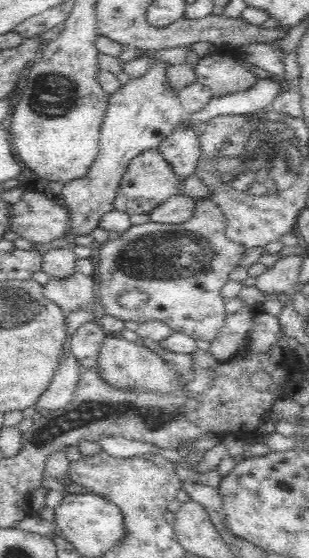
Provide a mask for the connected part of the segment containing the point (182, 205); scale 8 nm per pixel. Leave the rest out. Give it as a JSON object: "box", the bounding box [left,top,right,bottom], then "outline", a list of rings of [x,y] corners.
{"box":[149,192,196,224],"outline":[[[182,192],[153,208],[149,217],[151,221],[161,224],[181,224],[193,216],[196,200]]]}

